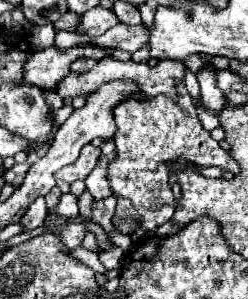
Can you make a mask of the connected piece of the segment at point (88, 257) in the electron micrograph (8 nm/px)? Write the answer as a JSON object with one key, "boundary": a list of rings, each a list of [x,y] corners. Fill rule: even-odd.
{"boundary":[[[83,247],[69,249],[68,251],[72,256],[81,260],[84,264],[92,268],[95,272],[105,274],[105,272],[107,271],[107,269],[99,261],[97,253],[89,251]]]}

